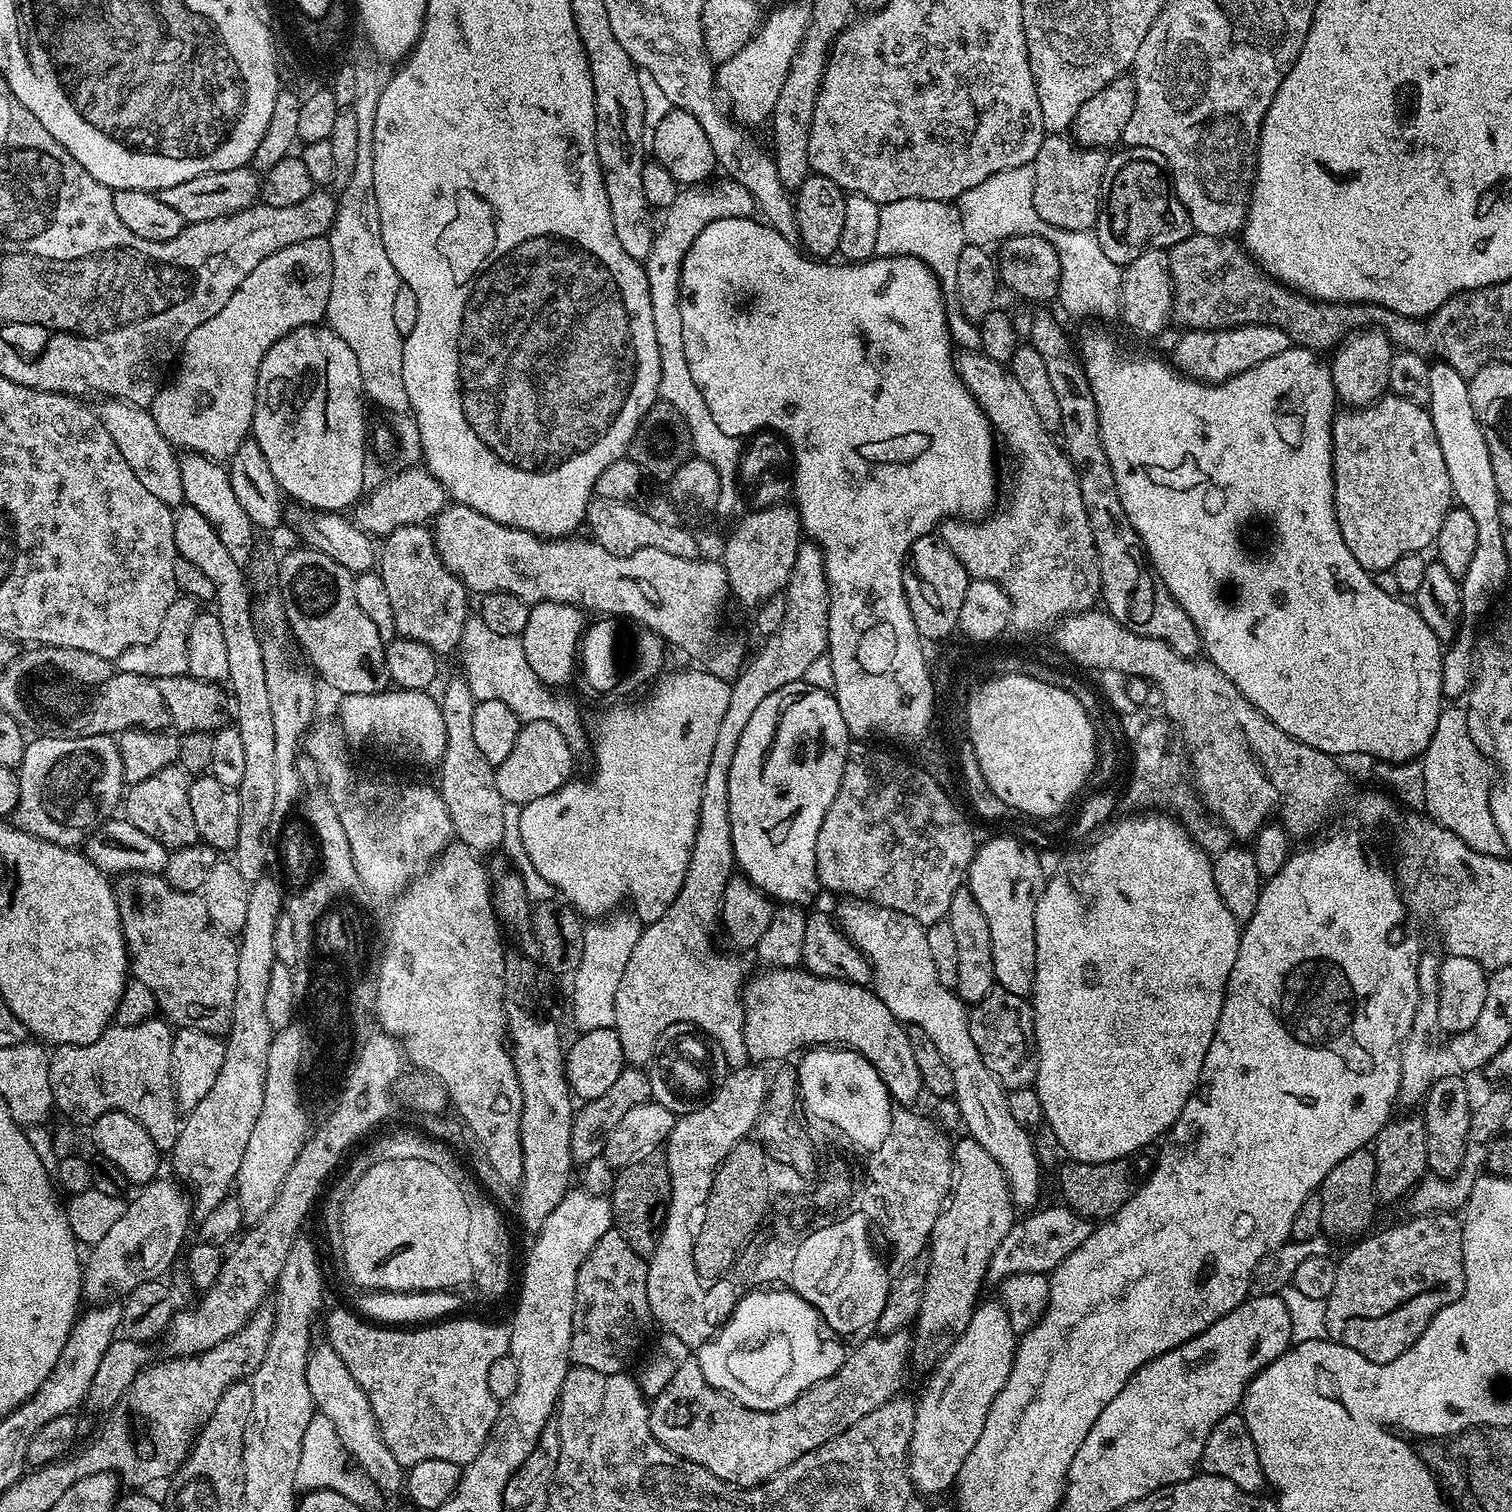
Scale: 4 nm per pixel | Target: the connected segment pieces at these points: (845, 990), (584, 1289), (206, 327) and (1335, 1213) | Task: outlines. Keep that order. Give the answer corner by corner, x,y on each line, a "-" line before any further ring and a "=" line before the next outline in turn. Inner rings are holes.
803,967
778,968
764,970
761,976
752,980
748,993
742,996
744,1014
744,1041
749,1057
756,1060
783,1061
783,1056
791,1052
799,1053
813,1046
843,1046
859,1053
866,1062
881,1076
891,1099
897,1105
912,1106
922,1096
924,1083
918,1074
918,1066
914,1063
914,1041
907,1036
905,1025
897,1020
894,1014
876,995
871,987
863,984
852,984
849,980
831,980
828,976
815,976
=
615,1230
602,1234
582,1262
578,1270
578,1286
574,1294
574,1318
572,1319
572,1337
568,1351
573,1365
598,1370
604,1374
624,1372
627,1364
636,1356
636,1351
644,1344
648,1336
648,1327
653,1327
650,1298
646,1294
648,1260
630,1250
630,1242
622,1238
=
327,236
306,238
306,242
294,242
294,246
286,246
282,250
270,254
270,258
262,258
262,262
258,262
258,266
254,266
254,274
249,274
246,282
242,282
242,286
238,286
238,290
234,290
230,302
226,302
226,306
222,306
222,310
218,310
218,314
214,314
214,318
209,318
207,322
202,322
202,326
198,326
198,330
194,330
194,334
190,334
190,338
182,345
182,351
178,356
180,369
177,370
176,377
173,378
172,384
165,383
161,387
160,391
156,394
155,400
150,405
154,422
158,426
158,430
168,439
169,444
177,449
184,448
180,450
197,452
199,456
207,456
209,460
217,462
227,461
236,453
240,443
243,440
249,439
252,430
252,415
254,414
254,406
256,405
256,375
260,369
262,358
270,350
270,346
274,346
274,342
278,342
286,333
292,332
304,324
319,325
325,319
328,311
331,281
332,255
330,254
330,242
=
1359,1148
1354,1150
1354,1154
1346,1154
1346,1158
1342,1158
1342,1162
1338,1162
1338,1166
1330,1170
1330,1174
1326,1174
1318,1189
1318,1195
1322,1202
1322,1229
1329,1237
1360,1238
1373,1227
1372,1219
1375,1218
1378,1207
1375,1177
1376,1154
1368,1148

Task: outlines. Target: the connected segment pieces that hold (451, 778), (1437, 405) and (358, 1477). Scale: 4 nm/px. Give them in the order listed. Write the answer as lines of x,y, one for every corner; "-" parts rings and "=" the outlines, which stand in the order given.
462,678
450,681
445,686
444,693
439,693
438,699
447,732
446,754
438,765
438,771
440,771
438,791
442,802
446,802
446,810
450,814
455,839
477,854
492,852
495,848
497,851
502,845
502,814
506,802
502,798
502,794
498,794
494,766
490,762
486,762
486,758
482,758
477,744
474,743
474,710
478,702
470,694
470,686
=
1443,362
1433,363
1428,373
1430,398
1426,407
1432,415
1438,446
1442,446
1442,458
1446,461
1446,474
1450,474
1452,495
1455,503
1467,510
1478,526
1478,546
1474,546
1474,558
1470,558
1470,566
1466,566
1466,574
1460,580
1463,619
1476,620
1488,607
1493,607
1492,599
1503,590
1510,576
1504,546
1506,525
1500,521
1502,501
1500,493
1496,491
1494,466
1490,466
1486,438
1478,426
1478,418
1474,418
1474,406
1470,406
1468,380
=
319,1414
313,1415
302,1434
302,1448
296,1470
295,1487
300,1490
321,1488
337,1492
350,1498
350,1502
362,1506
365,1510
372,1510
372,1507
382,1500
382,1493
376,1483
353,1463
347,1450
344,1449
344,1443
338,1438
334,1426

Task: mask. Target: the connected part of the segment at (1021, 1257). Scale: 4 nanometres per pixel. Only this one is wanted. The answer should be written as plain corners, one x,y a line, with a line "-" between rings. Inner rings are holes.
1059,1207
1048,1208
1045,1212
1033,1211
1025,1215
1028,1216
1025,1220
1017,1219
1013,1223
1012,1229
1006,1234
1006,1238
1002,1238
1002,1242
998,1242
998,1250
994,1250
990,1258
987,1279
989,1285
998,1286
1007,1276
1023,1272
1050,1274
1066,1258
1070,1258
1070,1254
1074,1254
1074,1250
1078,1250
1078,1246
1082,1246
1086,1238
1090,1238
1093,1221
1086,1216
1079,1216
1070,1207

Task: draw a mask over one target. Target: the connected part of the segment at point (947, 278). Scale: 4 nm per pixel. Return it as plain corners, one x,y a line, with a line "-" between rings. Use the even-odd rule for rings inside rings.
902,198
898,202
880,205
878,218
878,246
876,256
913,256
918,258
940,280
945,289
955,289
958,278
958,254
964,249
962,218
959,207
946,200
927,200
926,198

